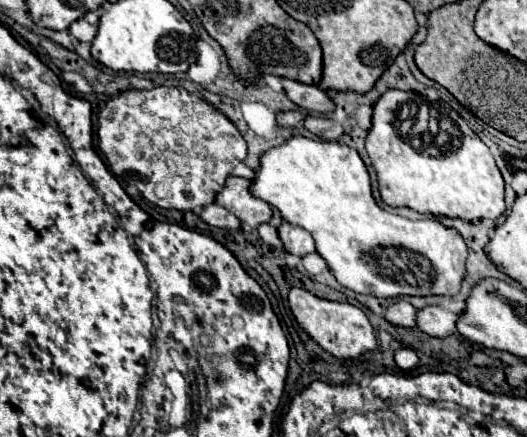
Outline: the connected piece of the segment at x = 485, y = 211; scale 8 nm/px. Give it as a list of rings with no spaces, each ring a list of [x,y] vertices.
[[[387,90],[373,104],[373,124],[365,138],[365,150],[371,158],[373,170],[377,172],[381,200],[387,206],[407,206],[423,214],[461,218],[469,222],[481,218],[499,218],[505,212],[503,176],[489,148],[449,104],[429,102],[417,92]]]

